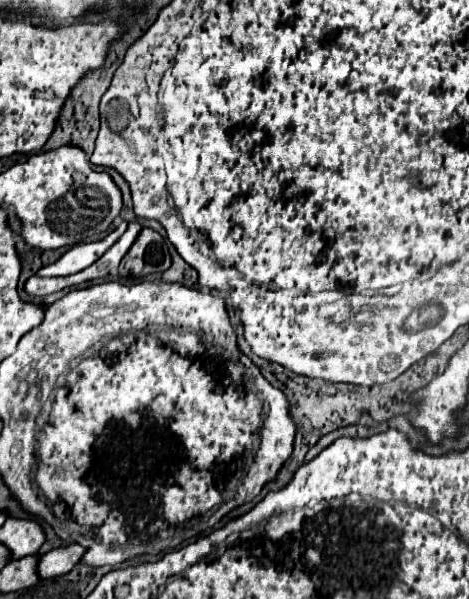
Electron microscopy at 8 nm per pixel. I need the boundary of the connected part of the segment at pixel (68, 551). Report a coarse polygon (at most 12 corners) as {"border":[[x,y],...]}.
{"border":[[77,542],[39,560],[39,578],[57,578],[77,566],[87,548]]}

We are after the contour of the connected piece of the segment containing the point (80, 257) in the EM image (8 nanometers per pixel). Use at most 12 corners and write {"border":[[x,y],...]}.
{"border":[[121,222],[105,240],[73,246],[37,276],[69,276],[99,260],[123,236]]}

